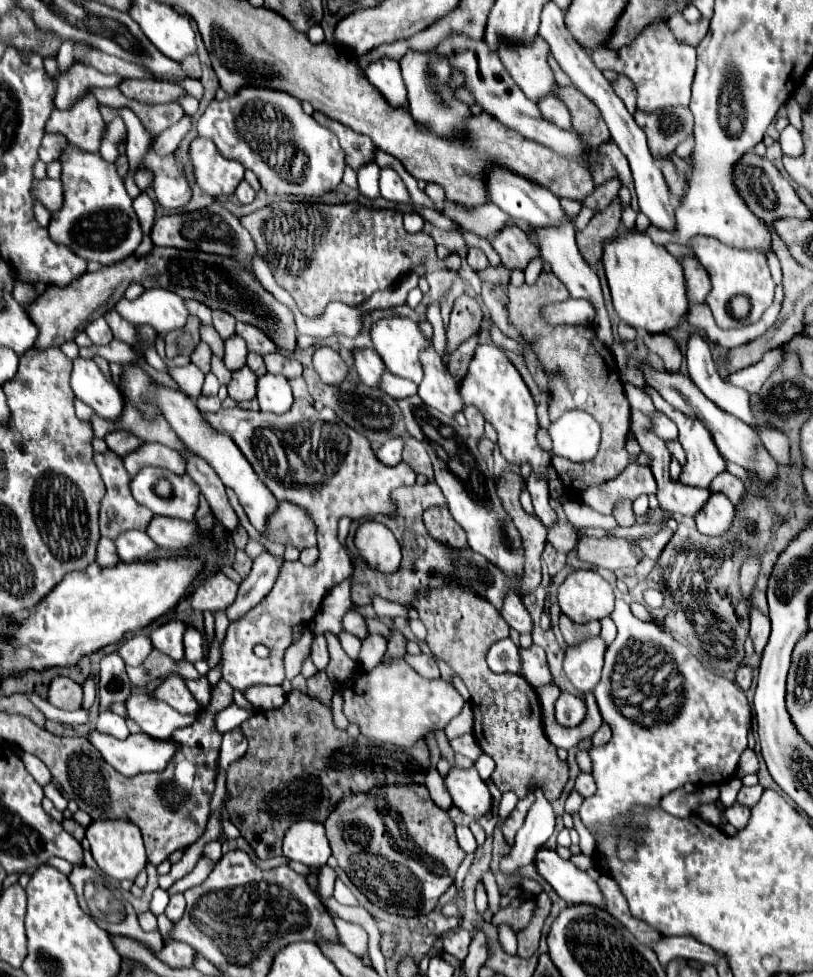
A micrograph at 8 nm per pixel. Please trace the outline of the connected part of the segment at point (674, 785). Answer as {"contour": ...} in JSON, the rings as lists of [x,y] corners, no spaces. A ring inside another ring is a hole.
{"contour":[[[615,602],[611,618],[617,624],[617,638],[605,652],[603,676],[593,694],[603,721],[612,729],[612,737],[605,746],[589,750],[589,756],[593,758],[593,778],[597,782],[597,792],[593,798],[587,798],[579,810],[583,824],[587,828],[599,828],[599,830],[603,830],[603,822],[609,824],[613,818],[631,814],[633,804],[659,806],[659,800],[665,794],[681,788],[687,782],[693,784],[699,782],[701,786],[705,786],[729,780],[737,770],[741,752],[747,748],[747,734],[749,734],[747,718],[751,716],[751,706],[747,702],[747,696],[737,684],[703,668],[703,664],[665,630],[659,630],[655,624],[637,620],[631,614],[627,602]],[[641,646],[661,646],[677,664],[683,676],[683,690],[685,690],[685,702],[681,702],[681,710],[679,706],[665,712],[661,708],[653,708],[649,712],[641,708],[633,710],[633,706],[629,708],[627,698],[621,698],[619,690],[623,688],[623,682],[631,678],[637,662],[621,666],[619,660],[629,660],[631,656],[635,658],[635,648]]]}

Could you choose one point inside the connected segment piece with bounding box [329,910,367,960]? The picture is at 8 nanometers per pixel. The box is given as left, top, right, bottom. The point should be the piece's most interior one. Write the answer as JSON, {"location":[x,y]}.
{"location":[351,936]}

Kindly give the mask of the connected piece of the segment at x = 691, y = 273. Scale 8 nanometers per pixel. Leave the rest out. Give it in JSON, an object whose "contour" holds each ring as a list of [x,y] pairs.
{"contour":[[[683,258],[681,264],[687,278],[689,300],[693,304],[703,304],[705,294],[709,294],[709,276],[705,274],[705,268],[695,258]]]}

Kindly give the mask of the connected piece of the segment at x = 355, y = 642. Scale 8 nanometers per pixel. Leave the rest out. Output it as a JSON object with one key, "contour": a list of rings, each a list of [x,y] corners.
{"contour":[[[343,632],[339,636],[339,642],[341,642],[341,648],[345,650],[345,654],[351,658],[351,660],[357,660],[359,656],[359,648],[361,648],[361,640],[349,632]]]}

